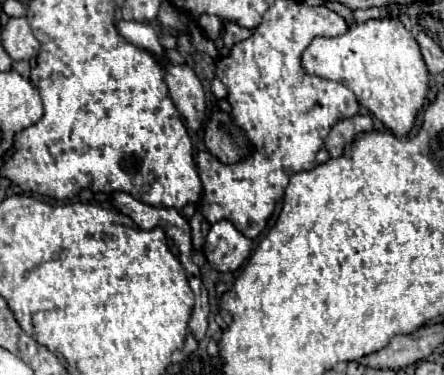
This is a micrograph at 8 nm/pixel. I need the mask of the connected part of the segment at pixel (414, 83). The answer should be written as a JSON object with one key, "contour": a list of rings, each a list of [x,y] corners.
{"contour":[[[392,18],[354,24],[348,28],[346,34],[336,36],[336,38],[314,38],[302,56],[302,66],[308,74],[334,80],[334,82],[342,82],[344,86],[348,86],[356,94],[358,102],[366,106],[370,114],[376,116],[396,136],[406,136],[412,130],[416,114],[424,106],[424,98],[428,92],[428,70],[424,66],[424,58],[420,54],[418,42],[404,28],[400,20],[392,20]]]}

